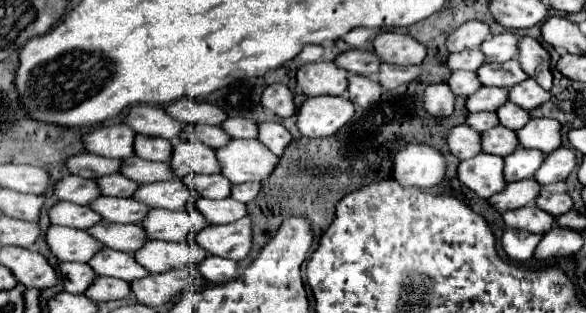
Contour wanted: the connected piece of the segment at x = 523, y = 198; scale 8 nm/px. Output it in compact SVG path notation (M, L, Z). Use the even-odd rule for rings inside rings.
M524 179L524 181L508 183L502 193L492 195L488 201L490 201L490 205L494 205L494 207L500 209L500 211L518 209L518 207L532 205L532 203L536 201L540 189L542 189L542 185L538 185L538 181L534 181L534 179Z

